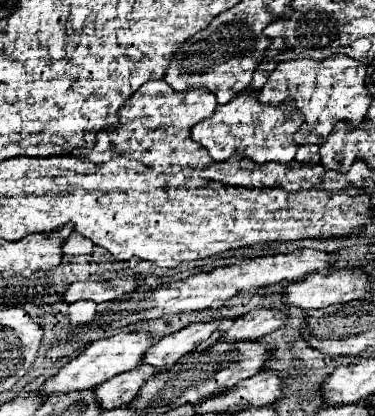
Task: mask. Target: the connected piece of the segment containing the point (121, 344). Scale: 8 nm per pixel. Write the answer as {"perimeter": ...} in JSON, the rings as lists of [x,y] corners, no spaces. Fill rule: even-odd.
{"perimeter":[[[118,333],[118,335],[112,335],[108,339],[100,339],[96,343],[90,343],[78,357],[70,359],[54,377],[46,379],[36,391],[42,397],[48,397],[50,393],[64,393],[66,395],[66,393],[72,393],[72,391],[94,389],[100,383],[112,379],[114,375],[138,367],[146,349],[150,345],[154,345],[154,341],[158,341],[158,339],[154,339],[148,333]]]}

